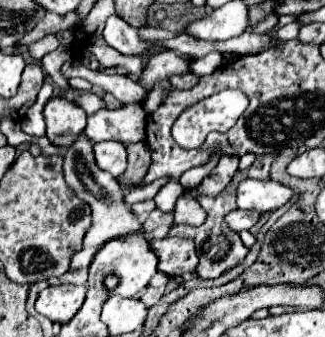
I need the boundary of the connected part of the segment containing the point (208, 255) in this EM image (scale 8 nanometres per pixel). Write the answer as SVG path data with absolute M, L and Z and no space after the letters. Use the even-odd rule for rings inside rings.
M230 191L230 193L224 193L224 195L218 195L218 197L206 197L206 195L196 195L196 201L208 211L208 221L200 227L192 227L192 225L176 225L170 229L170 235L172 237L190 237L194 239L196 243L196 253L198 253L198 259L200 259L200 265L198 265L198 277L202 279L216 279L220 277L222 273L226 273L228 269L236 267L238 263L244 261L244 257L248 255L248 247L244 247L240 235L236 231L232 231L224 217L236 209L236 193Z

